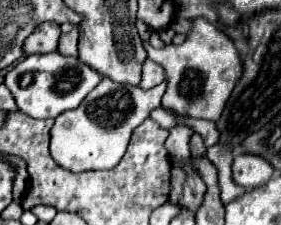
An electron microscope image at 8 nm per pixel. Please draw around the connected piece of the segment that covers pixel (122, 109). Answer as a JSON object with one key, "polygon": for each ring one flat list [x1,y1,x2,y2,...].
{"polygon":[[107,77,101,79,77,109,65,111,55,119,51,129,51,157,69,171,113,169,125,155,133,129,149,117,151,109,161,107,165,85,163,81,151,91,143,91,141,87,121,85]]}

